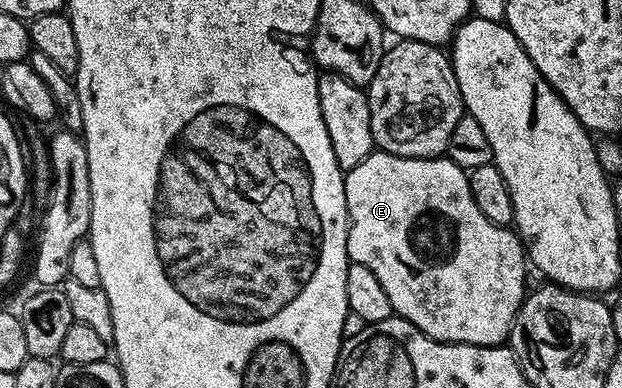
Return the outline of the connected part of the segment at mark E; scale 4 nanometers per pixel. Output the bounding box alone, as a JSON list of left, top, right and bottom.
[345,149,527,347]

